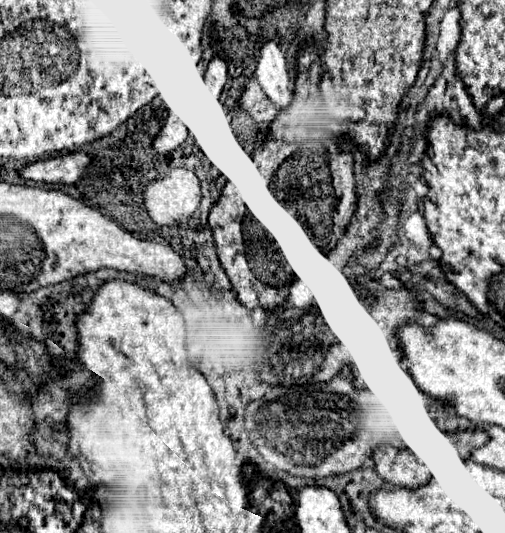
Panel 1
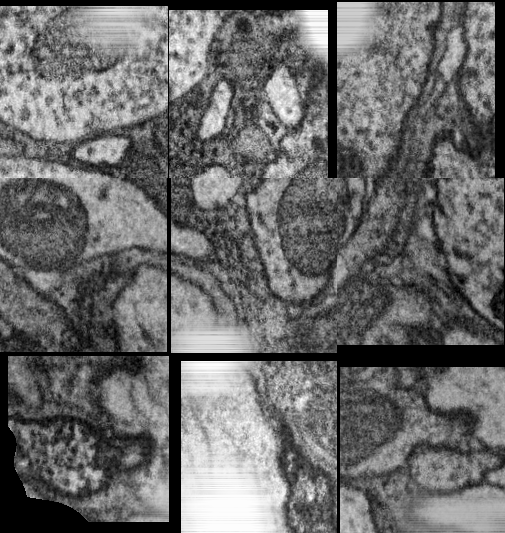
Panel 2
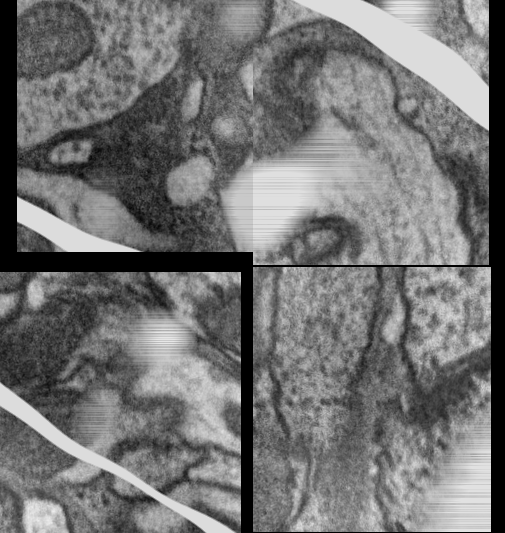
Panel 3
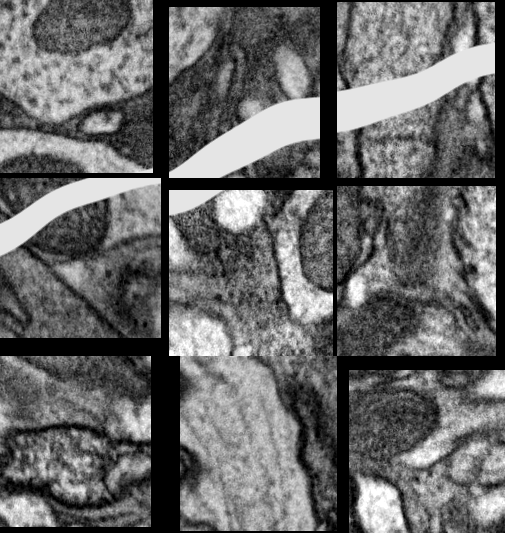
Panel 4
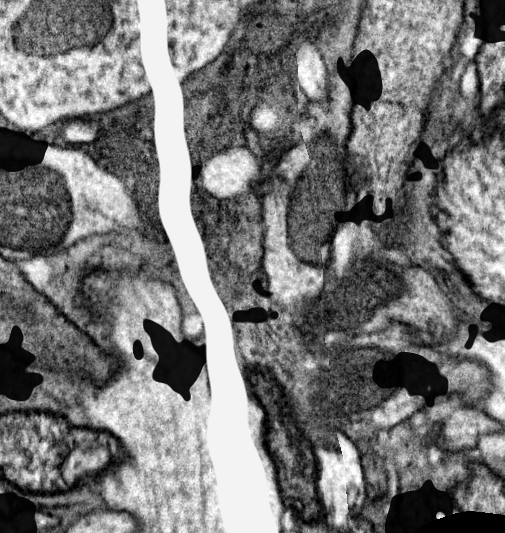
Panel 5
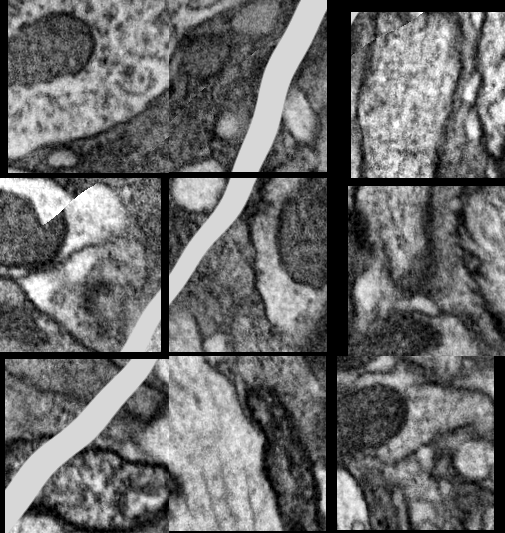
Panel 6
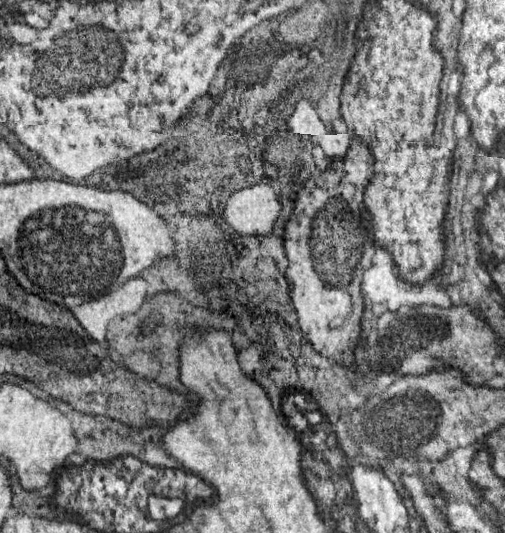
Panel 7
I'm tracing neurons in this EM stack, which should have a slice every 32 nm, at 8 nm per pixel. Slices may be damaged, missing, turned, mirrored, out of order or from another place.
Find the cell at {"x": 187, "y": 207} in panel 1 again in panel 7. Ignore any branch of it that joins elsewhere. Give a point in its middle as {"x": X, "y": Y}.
{"x": 252, "y": 212}

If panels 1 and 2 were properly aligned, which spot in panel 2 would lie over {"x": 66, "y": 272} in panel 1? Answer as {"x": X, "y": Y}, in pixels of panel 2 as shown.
{"x": 102, "y": 248}

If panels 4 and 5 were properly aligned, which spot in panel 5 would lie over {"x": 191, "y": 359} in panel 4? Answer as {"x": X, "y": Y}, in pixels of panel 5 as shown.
{"x": 125, "y": 335}

